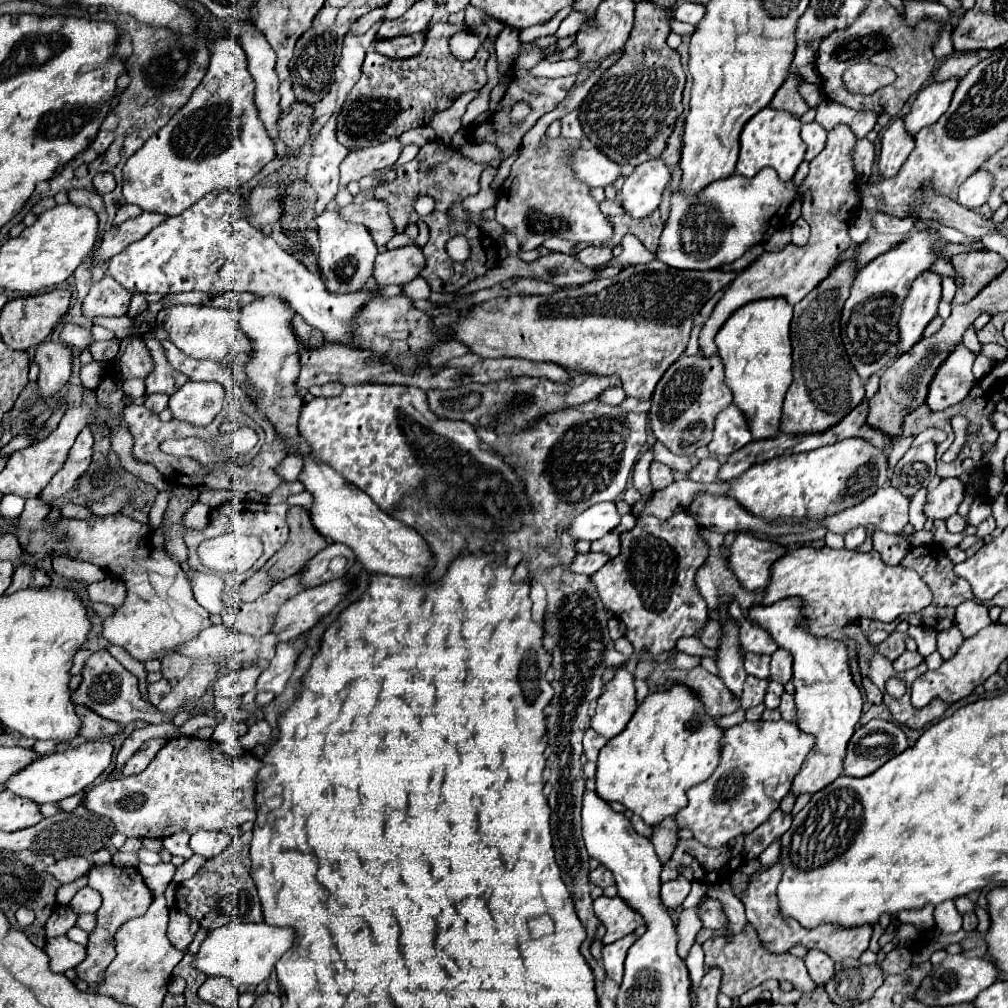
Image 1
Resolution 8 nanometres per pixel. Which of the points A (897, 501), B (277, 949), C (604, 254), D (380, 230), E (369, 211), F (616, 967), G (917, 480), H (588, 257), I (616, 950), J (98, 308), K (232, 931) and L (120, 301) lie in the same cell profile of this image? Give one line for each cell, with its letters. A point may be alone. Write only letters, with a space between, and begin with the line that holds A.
A
B K
C H
D E
F I
G
J L

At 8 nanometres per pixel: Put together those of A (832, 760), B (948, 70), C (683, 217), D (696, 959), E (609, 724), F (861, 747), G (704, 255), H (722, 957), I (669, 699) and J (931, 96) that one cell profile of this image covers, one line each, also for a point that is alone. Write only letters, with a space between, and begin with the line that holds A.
A
B
C G
D
E
F
H
I
J

